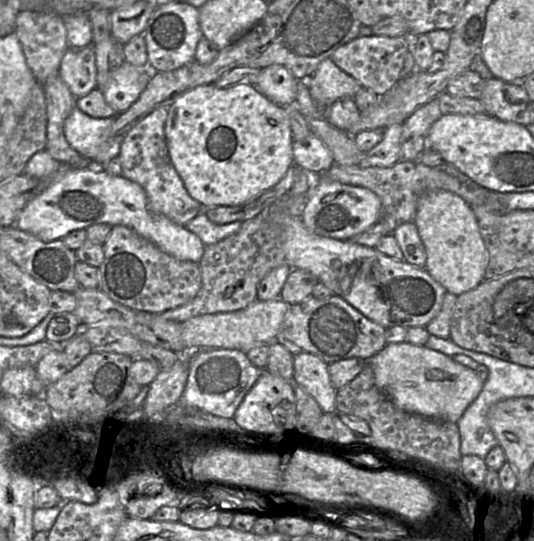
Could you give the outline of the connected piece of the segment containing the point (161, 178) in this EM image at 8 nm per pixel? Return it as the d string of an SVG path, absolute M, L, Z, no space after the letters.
M159 106L145 115L125 134L119 153L122 175L143 187L152 212L163 214L185 227L203 210L203 207L190 196L171 162L165 138L166 119L167 107Z

